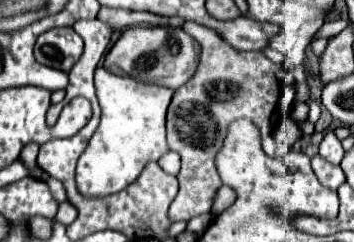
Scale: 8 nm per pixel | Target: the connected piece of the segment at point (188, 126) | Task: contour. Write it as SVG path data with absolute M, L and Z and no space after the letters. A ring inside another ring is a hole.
M187 21L183 29L201 43L201 63L197 73L179 87L173 95L167 111L167 143L181 155L179 193L169 207L171 223L189 221L197 215L211 213L215 193L221 187L221 179L215 167L215 155L227 137L227 129L235 119L249 119L261 133L261 145L267 155L275 157L273 133L279 125L277 103L281 97L281 83L275 75L275 63L261 51L239 51L231 47L217 31Z

